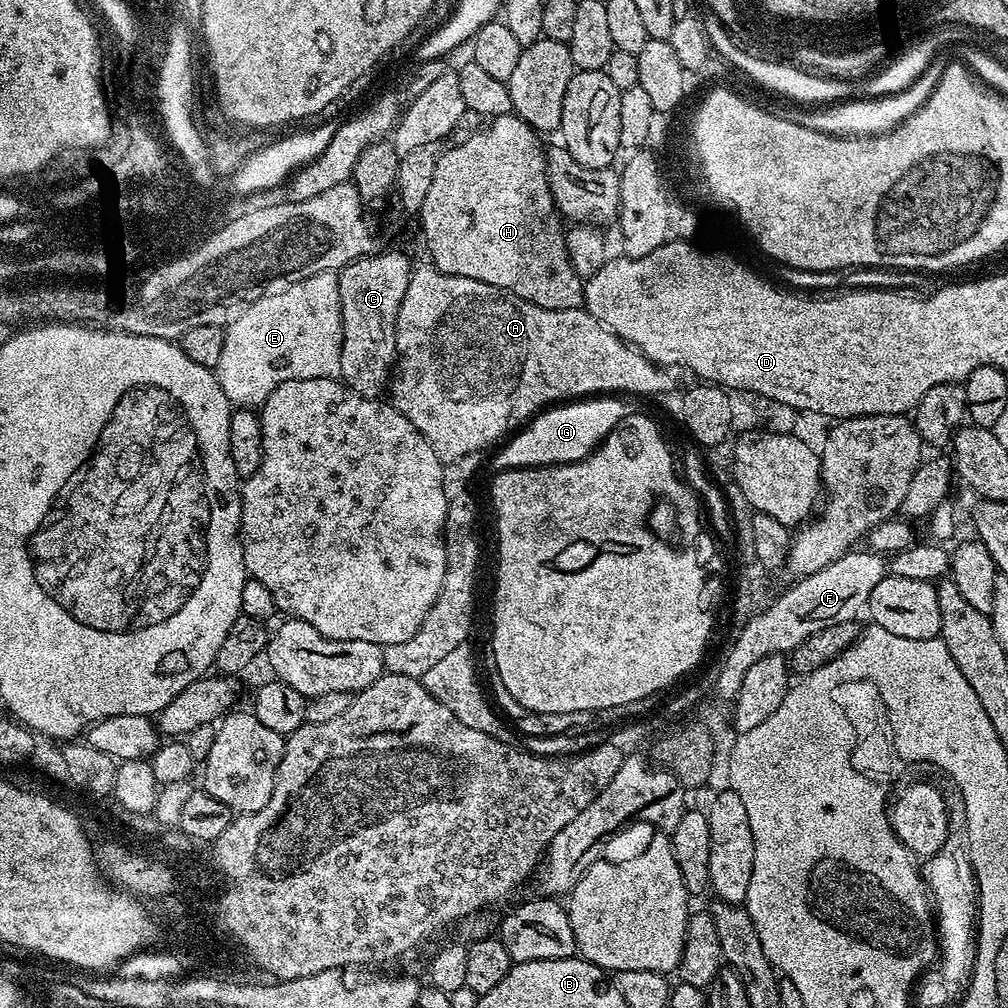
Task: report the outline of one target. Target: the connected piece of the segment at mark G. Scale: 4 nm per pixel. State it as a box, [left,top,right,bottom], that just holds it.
[495,394,630,470]

